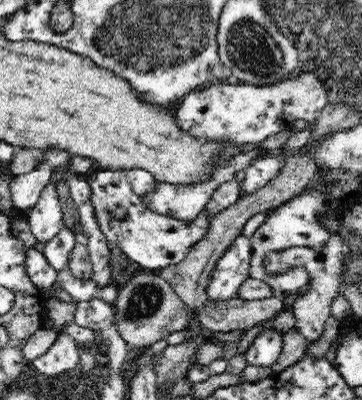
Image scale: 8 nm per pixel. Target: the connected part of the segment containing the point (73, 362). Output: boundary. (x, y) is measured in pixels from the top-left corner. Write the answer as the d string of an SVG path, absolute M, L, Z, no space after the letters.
M59 334L58 340L46 350L46 354L38 356L29 364L47 375L64 375L64 372L72 372L79 366L78 349L73 338L65 334Z

